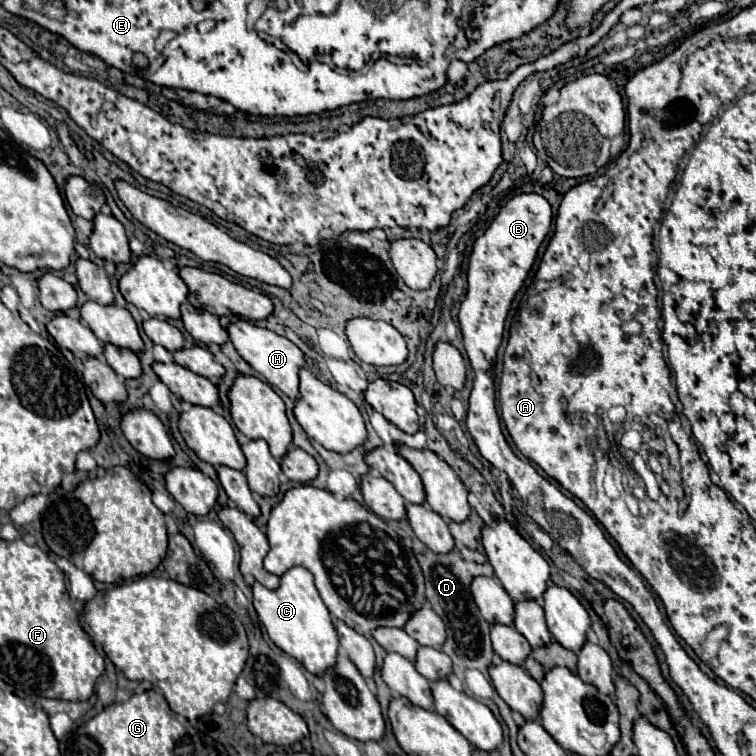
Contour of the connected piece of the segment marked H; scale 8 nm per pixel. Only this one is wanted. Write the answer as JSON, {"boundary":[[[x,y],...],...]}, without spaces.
{"boundary":[[[238,318],[236,322],[230,322],[228,324],[228,336],[234,344],[234,348],[238,350],[238,354],[256,370],[260,372],[268,384],[280,388],[288,398],[296,400],[298,396],[298,368],[304,364],[304,354],[302,350],[292,344],[288,338],[268,330],[268,328],[262,328],[262,326],[256,326],[244,318]]]}

